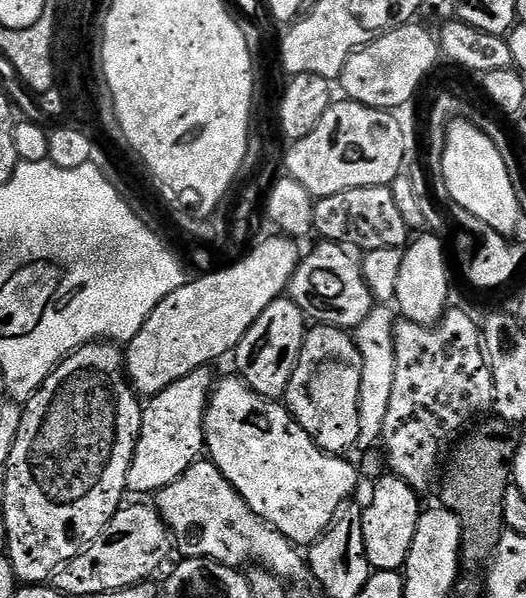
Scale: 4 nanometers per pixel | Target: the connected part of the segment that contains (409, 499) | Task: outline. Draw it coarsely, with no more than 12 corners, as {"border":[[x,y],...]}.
{"border":[[385,474],[362,511],[368,564],[400,571],[421,496]]}

